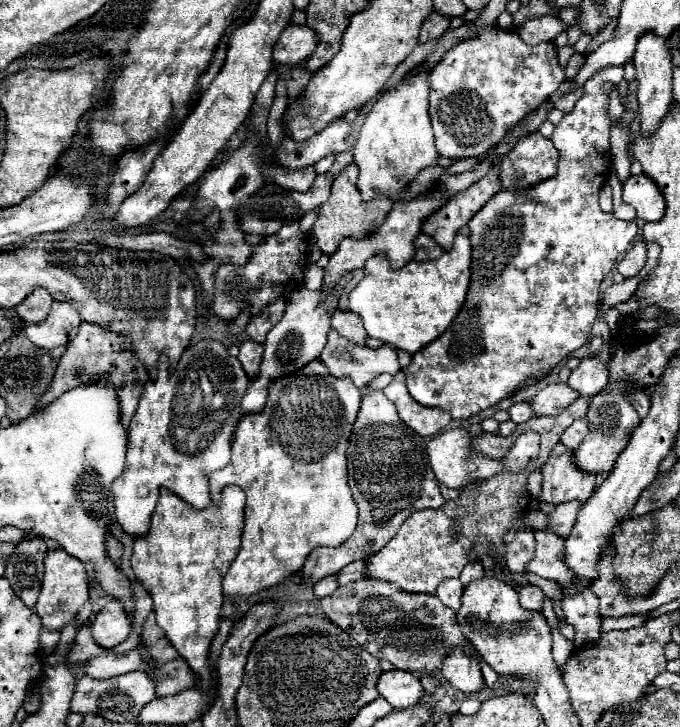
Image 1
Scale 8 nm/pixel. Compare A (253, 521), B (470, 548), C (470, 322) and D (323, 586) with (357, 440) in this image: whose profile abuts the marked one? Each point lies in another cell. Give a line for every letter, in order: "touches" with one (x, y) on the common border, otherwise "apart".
A: touches (350, 490)
B: touches (401, 524)
C: apart
D: touches (323, 578)

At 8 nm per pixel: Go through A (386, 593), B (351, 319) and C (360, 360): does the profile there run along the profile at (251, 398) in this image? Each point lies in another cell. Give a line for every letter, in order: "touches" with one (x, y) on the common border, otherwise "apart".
A: apart
B: touches (331, 318)
C: touches (325, 343)

